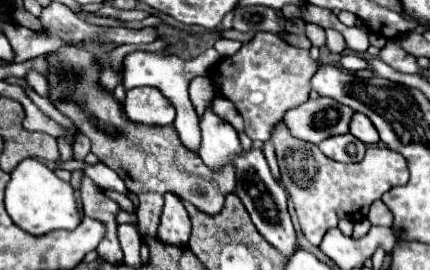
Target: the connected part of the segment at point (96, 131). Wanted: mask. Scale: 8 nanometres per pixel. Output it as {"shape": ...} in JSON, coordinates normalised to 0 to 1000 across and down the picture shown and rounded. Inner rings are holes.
{"shape":[[[151,170],[114,207],[119,230],[119,363],[128,393],[174,452],[179,489],[170,563],[174,593],[193,593],[212,563],[258,630],[277,644],[295,704],[323,733],[316,774],[321,848],[333,874],[360,874],[370,844],[370,800],[381,759],[381,719],[402,711],[421,741],[444,748],[477,793],[509,793],[523,763],[523,726],[547,711],[551,659],[547,622],[528,615],[523,637],[495,644],[458,570],[430,556],[402,467],[337,467],[291,452],[277,422],[277,385],[249,341],[226,319],[230,252],[221,200],[188,170]]]}

